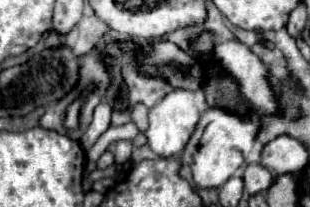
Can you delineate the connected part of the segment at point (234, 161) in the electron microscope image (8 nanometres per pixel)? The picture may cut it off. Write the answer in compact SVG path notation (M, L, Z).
M205 109L205 113L201 115L201 121L199 121L195 133L191 135L191 139L185 147L185 153L183 153L183 163L187 163L191 167L195 185L199 189L221 187L243 165L245 157L249 155L249 151L255 143L257 129L259 129L259 119L255 117L255 113L251 113L251 117L247 121L243 121L221 109Z

